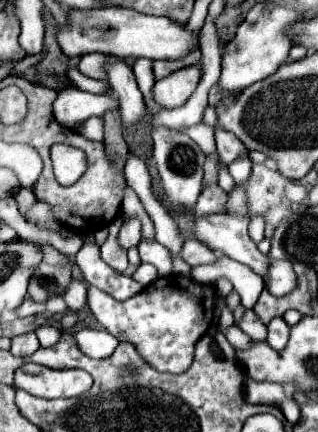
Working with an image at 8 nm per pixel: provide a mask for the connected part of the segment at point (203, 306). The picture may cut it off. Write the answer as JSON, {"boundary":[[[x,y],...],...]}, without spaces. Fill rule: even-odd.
{"boundary":[[[182,275],[160,279],[152,287],[140,291],[140,295],[126,301],[116,301],[108,293],[88,287],[88,305],[94,317],[116,335],[118,341],[134,343],[152,367],[168,373],[184,373],[192,365],[194,345],[202,335],[206,335],[214,317],[216,289],[212,285],[194,285],[186,277],[178,281],[180,277]]]}

